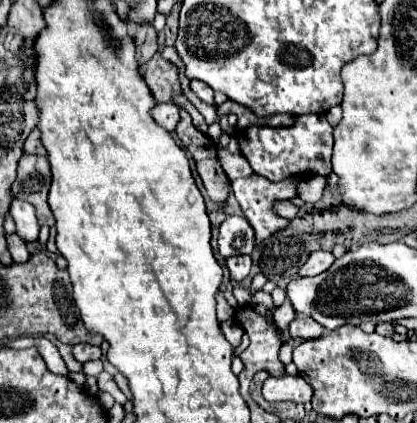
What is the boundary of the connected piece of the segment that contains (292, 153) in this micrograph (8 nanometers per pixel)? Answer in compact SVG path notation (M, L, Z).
M305 114L297 116L291 128L271 128L271 126L249 126L237 132L237 142L241 154L249 160L255 174L279 182L291 176L309 174L331 174L331 148L333 148L333 128L323 116Z

